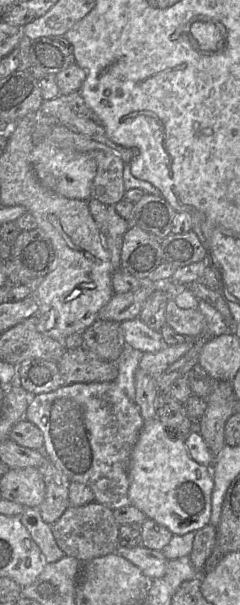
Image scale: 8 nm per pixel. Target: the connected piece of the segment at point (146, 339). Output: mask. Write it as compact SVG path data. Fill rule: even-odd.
M139 317L120 323L127 346L141 353L153 353L163 349L165 344L160 331L148 327Z

